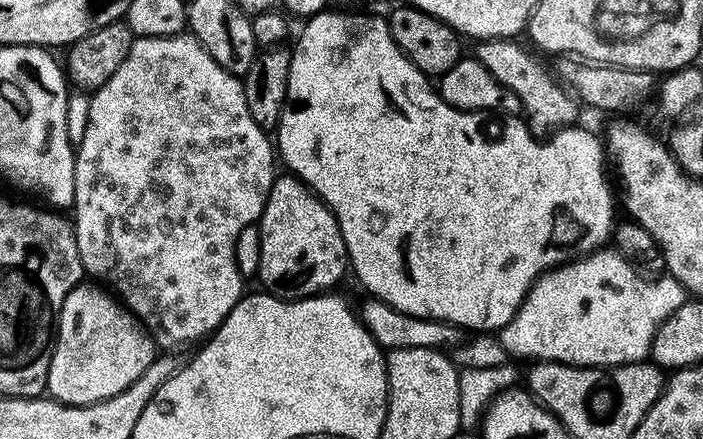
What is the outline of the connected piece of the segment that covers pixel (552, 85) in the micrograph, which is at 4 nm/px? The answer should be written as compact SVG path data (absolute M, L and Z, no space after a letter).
M515 39L482 40L475 45L474 58L498 78L505 93L520 99L520 108L526 117L526 123L537 138L547 138L561 128L571 128L577 123L581 105L577 97L551 71L548 72Z

